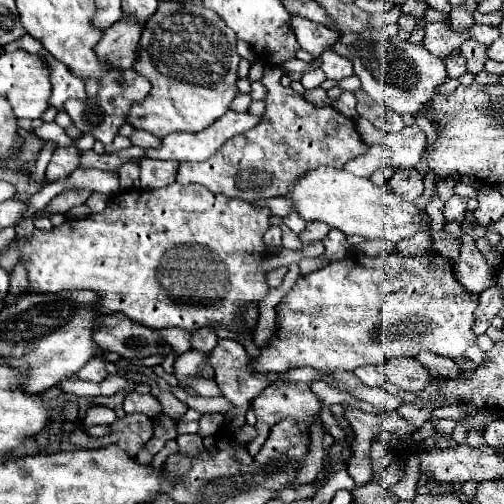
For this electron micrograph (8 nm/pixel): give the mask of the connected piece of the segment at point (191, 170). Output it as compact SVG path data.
M265 66L263 70L261 84L267 88L267 94L259 126L229 138L229 142L205 162L181 162L175 182L203 184L215 194L251 202L281 194L285 196L285 190L305 172L317 166L343 168L345 162L367 152L369 146L359 138L351 118L345 118L331 106L317 108L301 94L293 92L293 88L281 86L283 74L281 66Z

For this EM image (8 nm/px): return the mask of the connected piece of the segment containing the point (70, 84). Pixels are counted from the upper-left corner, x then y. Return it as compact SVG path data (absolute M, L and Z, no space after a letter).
M45 56L45 64L49 68L49 80L53 86L53 94L49 100L51 106L61 110L67 98L79 98L79 100L87 98L83 80L77 78L63 62L59 62L53 56Z

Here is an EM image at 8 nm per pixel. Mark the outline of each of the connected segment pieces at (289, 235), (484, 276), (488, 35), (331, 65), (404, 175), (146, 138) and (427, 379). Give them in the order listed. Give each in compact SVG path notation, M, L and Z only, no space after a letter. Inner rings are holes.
M281 226L281 230L283 230L285 248L289 248L289 250L301 250L303 248L303 244L299 242L299 236L295 232L291 232L287 226Z
M473 240L463 242L461 256L455 264L455 278L469 294L481 294L483 290L495 284L493 268L487 264L485 256L477 250Z
M475 24L473 28L467 30L467 34L469 34L471 38L475 38L477 42L487 44L487 46L489 46L491 42L495 42L495 40L501 36L499 26L485 26L485 24Z
M325 50L321 56L321 70L329 80L339 81L341 78L353 76L353 62L349 62L345 56L337 54L335 50Z
M415 168L399 170L389 182L387 188L393 190L393 194L401 196L407 202L413 202L417 196L423 194L423 174Z
M135 130L135 132L129 136L129 140L131 140L133 146L139 146L139 148L155 148L155 146L161 144L159 138L155 138L153 134L143 132L143 130Z
M393 358L389 360L389 384L395 384L407 392L419 392L427 384L441 378L431 378L429 372L415 358Z

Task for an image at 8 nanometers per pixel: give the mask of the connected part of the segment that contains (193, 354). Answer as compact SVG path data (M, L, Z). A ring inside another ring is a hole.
M189 350L185 354L179 354L177 362L175 362L175 376L177 380L185 380L189 376L199 376L199 368L201 364L209 362L209 356L207 354L201 354L197 350Z

